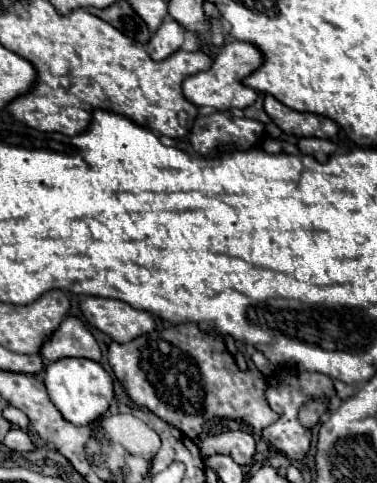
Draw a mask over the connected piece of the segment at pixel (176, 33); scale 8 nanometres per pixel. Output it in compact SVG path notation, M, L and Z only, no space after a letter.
M171 17L165 19L147 43L147 53L151 55L151 59L161 61L161 59L169 57L171 53L175 53L177 49L181 49L183 33L185 33L185 29L179 23L175 23L175 19L171 19Z

